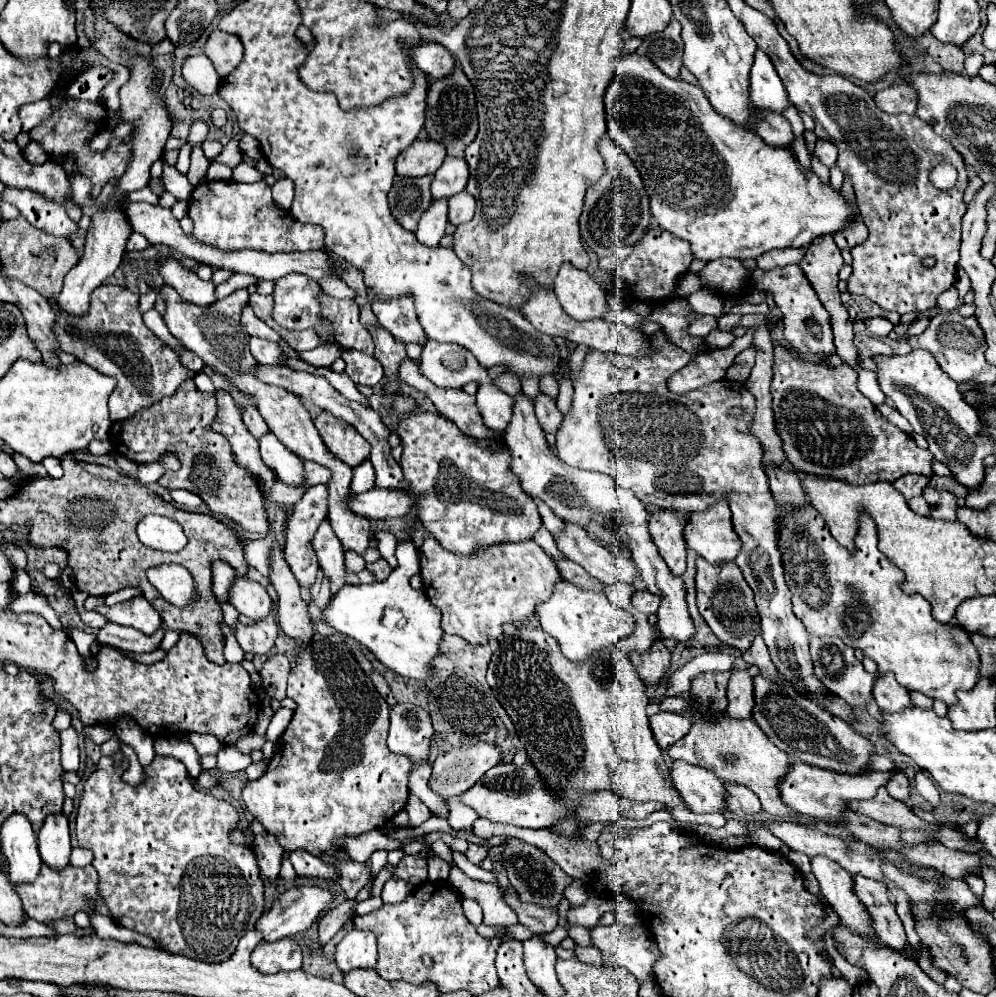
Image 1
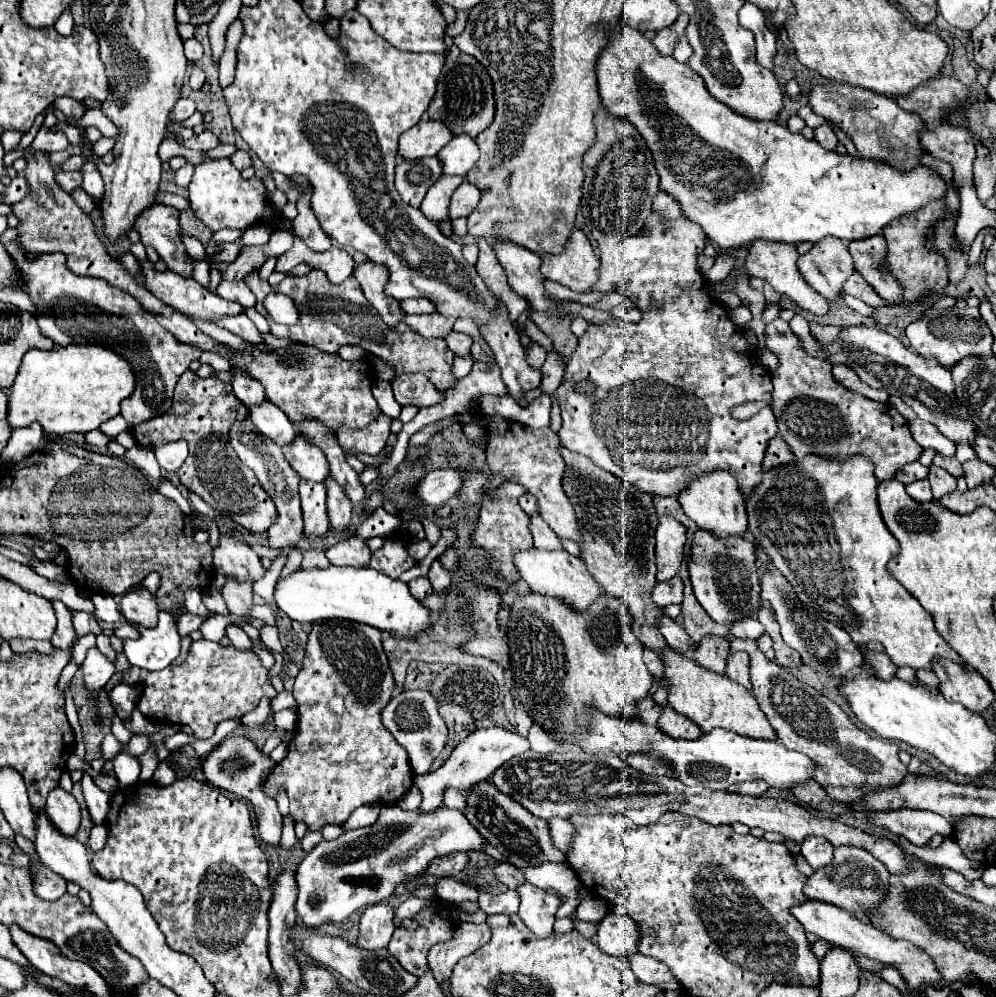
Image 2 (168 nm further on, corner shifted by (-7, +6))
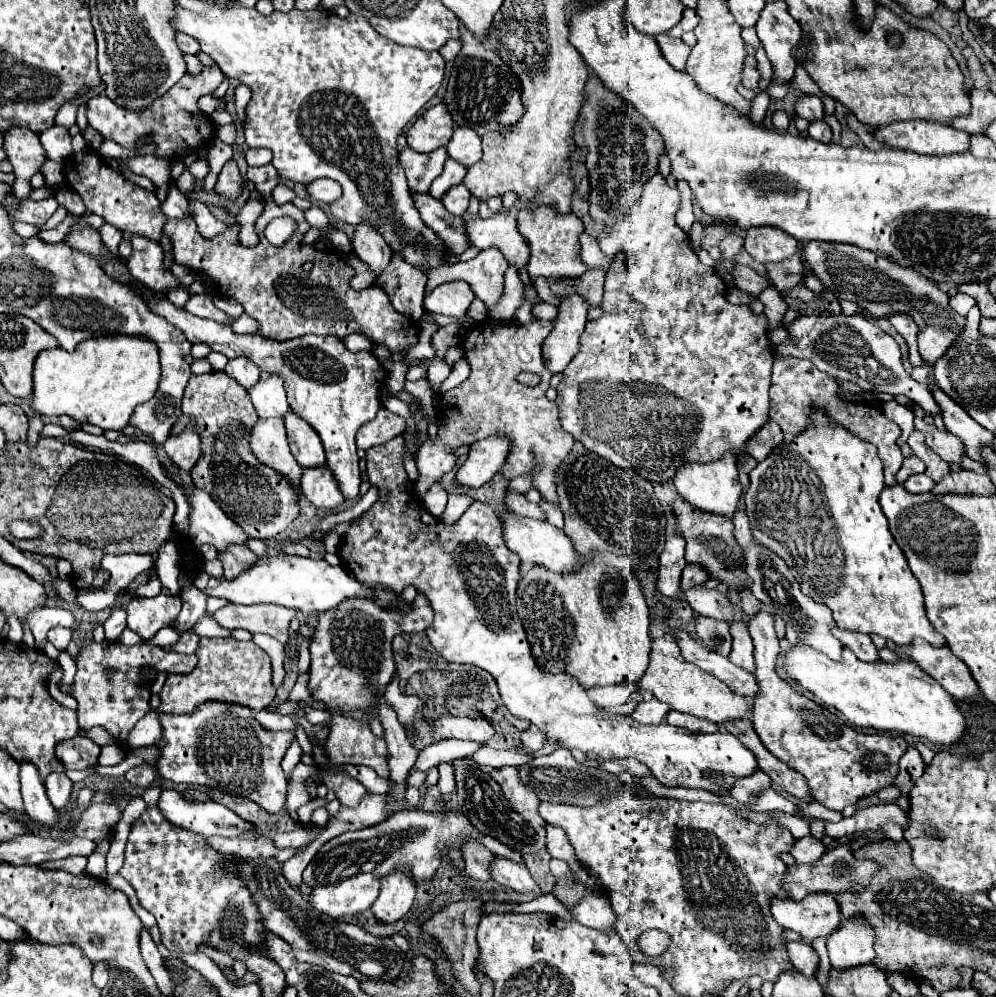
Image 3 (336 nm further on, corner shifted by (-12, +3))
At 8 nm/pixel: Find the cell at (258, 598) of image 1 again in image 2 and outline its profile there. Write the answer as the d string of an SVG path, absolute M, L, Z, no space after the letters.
M221 532L213 548L213 568L217 574L239 574L239 578L251 578L251 582L265 574L257 552L233 532Z

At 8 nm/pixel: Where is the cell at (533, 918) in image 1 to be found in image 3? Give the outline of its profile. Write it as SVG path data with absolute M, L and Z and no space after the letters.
M470 841L466 845L466 849L462 851L462 857L464 857L464 871L468 877L472 877L476 881L490 881L492 879L490 865L494 863L496 857L486 847L482 847L476 841Z

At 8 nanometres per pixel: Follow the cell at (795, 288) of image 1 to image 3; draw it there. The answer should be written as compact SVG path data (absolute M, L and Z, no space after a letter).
M772 227L748 229L744 243L746 243L746 251L750 251L752 259L762 265L780 263L798 251L796 239L788 237L788 233L782 233L780 229L772 229Z

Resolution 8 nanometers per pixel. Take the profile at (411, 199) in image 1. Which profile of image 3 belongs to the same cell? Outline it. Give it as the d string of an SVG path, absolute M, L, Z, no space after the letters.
M410 147L400 153L400 163L404 165L408 187L412 193L428 193L432 181L442 173L448 155L446 149L436 149L432 153L416 153Z

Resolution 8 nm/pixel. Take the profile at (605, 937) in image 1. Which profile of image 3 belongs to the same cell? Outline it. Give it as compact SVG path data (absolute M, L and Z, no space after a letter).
M594 891L588 897L584 897L584 901L578 903L574 909L570 909L570 913L582 925L588 925L588 927L598 929L602 933L618 931L616 929L616 921L618 921L616 913L610 909L608 897L606 895L600 895L598 891Z

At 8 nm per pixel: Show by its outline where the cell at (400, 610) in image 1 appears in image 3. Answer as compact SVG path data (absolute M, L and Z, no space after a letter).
M272 553L264 561L258 559L256 565L252 565L248 571L244 571L238 579L226 581L224 577L210 577L208 587L204 591L210 597L222 597L230 603L242 603L242 605L254 605L254 603L274 603L282 607L290 607L296 611L302 611L304 617L312 617L318 613L324 613L328 609L334 609L346 599L370 599L382 609L398 609L402 615L412 611L412 603L400 601L400 595L380 589L368 589L368 585L356 581L352 573L344 567L332 567L324 559L312 559L312 557L294 557L294 555L282 555Z

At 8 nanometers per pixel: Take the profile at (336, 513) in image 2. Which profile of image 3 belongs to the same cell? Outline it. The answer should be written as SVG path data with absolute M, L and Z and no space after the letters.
M166 297L158 303L148 303L148 307L180 329L190 343L204 343L228 359L248 357L262 373L276 373L282 377L292 413L308 421L322 439L326 465L332 469L332 475L340 485L340 493L346 501L358 499L360 467L356 455L356 433L380 411L380 389L386 381L386 369L370 351L350 353L336 337L302 335L288 341L272 341L260 335L238 335L228 325L176 309Z

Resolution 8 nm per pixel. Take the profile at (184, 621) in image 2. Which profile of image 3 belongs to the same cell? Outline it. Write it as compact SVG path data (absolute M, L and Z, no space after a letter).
M228 603L224 609L216 611L212 617L226 629L246 629L250 633L266 633L280 643L288 641L288 627L294 609L280 605L234 605Z

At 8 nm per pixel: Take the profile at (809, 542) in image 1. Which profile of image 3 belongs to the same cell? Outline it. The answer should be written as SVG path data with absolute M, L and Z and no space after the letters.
M814 411L812 413L812 427L808 427L802 435L798 435L792 443L782 443L780 447L776 447L766 461L758 463L756 469L750 471L750 487L746 491L746 513L750 519L750 529L752 529L752 537L758 545L764 545L766 549L774 549L776 555L780 555L786 565L792 569L794 577L802 577L802 591L812 597L816 603L822 603L826 607L830 607L836 623L840 629L848 629L848 631L858 631L858 633L868 633L868 635L880 635L888 641L894 641L898 647L906 647L912 645L912 641L916 637L922 637L924 641L928 641L930 645L936 647L946 647L944 637L932 627L932 623L926 617L926 609L922 603L922 589L920 583L916 583L916 577L912 575L912 571L908 569L908 561L902 553L902 549L896 545L890 529L888 529L888 521L878 505L878 495L884 489L884 467L882 461L876 455L876 447L872 443L866 443L858 437L854 437L850 431L846 431L840 425L832 425L822 411Z

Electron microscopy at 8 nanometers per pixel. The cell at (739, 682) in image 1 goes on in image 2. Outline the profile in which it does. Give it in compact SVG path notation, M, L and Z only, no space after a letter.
M731 652L727 656L727 668L725 676L743 684L747 690L751 690L749 682L749 654L747 652Z

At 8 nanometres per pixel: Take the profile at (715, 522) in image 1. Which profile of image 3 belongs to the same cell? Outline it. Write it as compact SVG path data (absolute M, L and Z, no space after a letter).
M726 453L724 459L720 459L716 463L708 463L708 465L690 463L690 465L684 465L672 481L674 481L680 497L684 501L688 501L692 507L704 509L706 513L722 515L722 517L728 517L728 519L732 519L732 515L738 507L740 495L742 495L742 485L738 481L736 457L732 453Z

